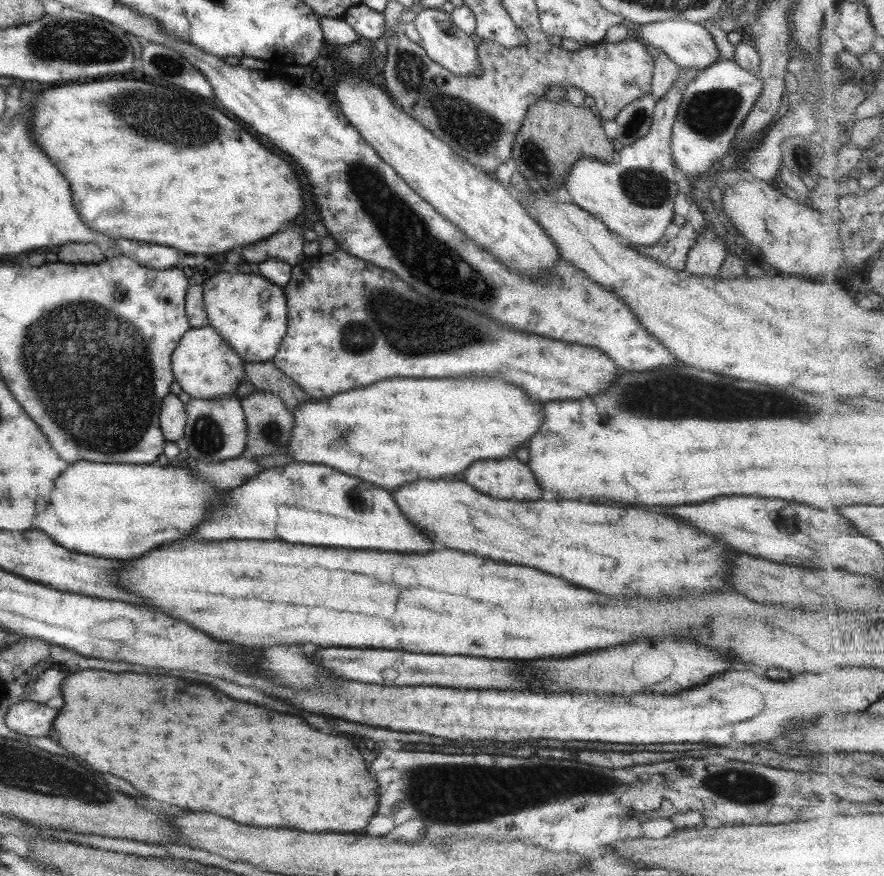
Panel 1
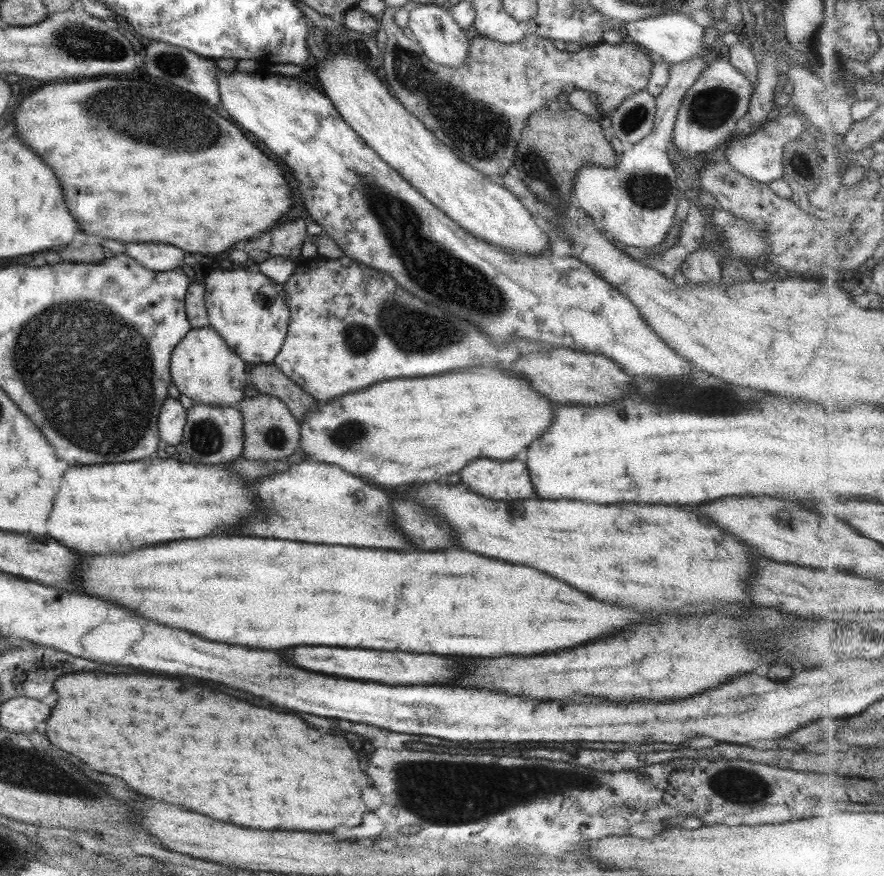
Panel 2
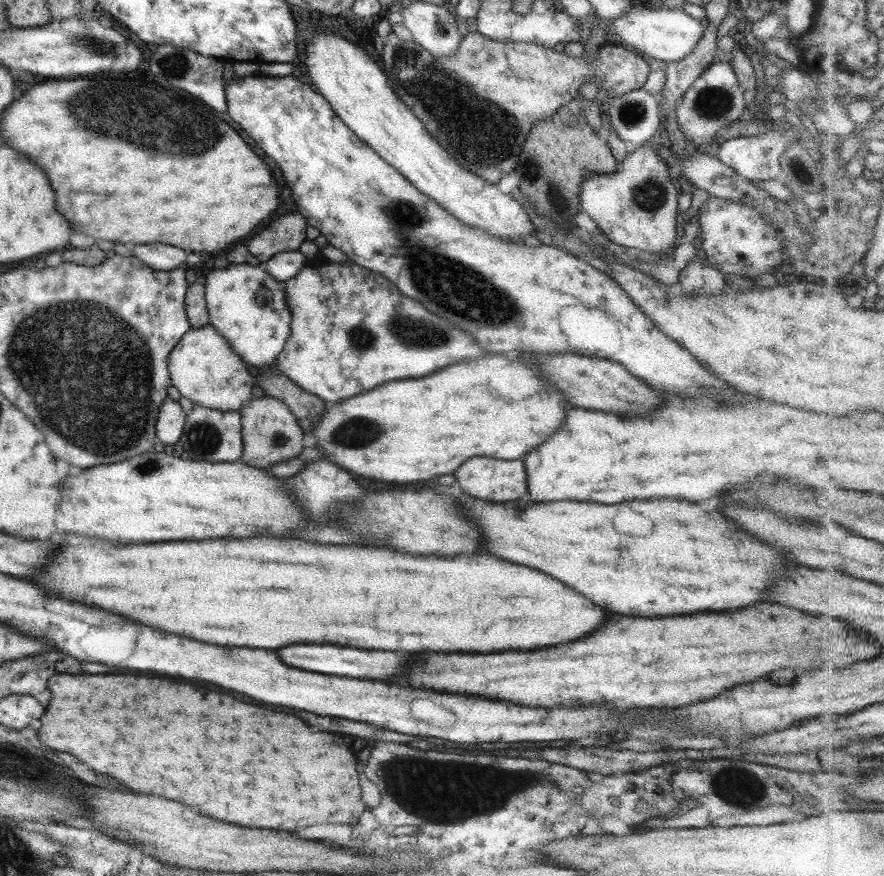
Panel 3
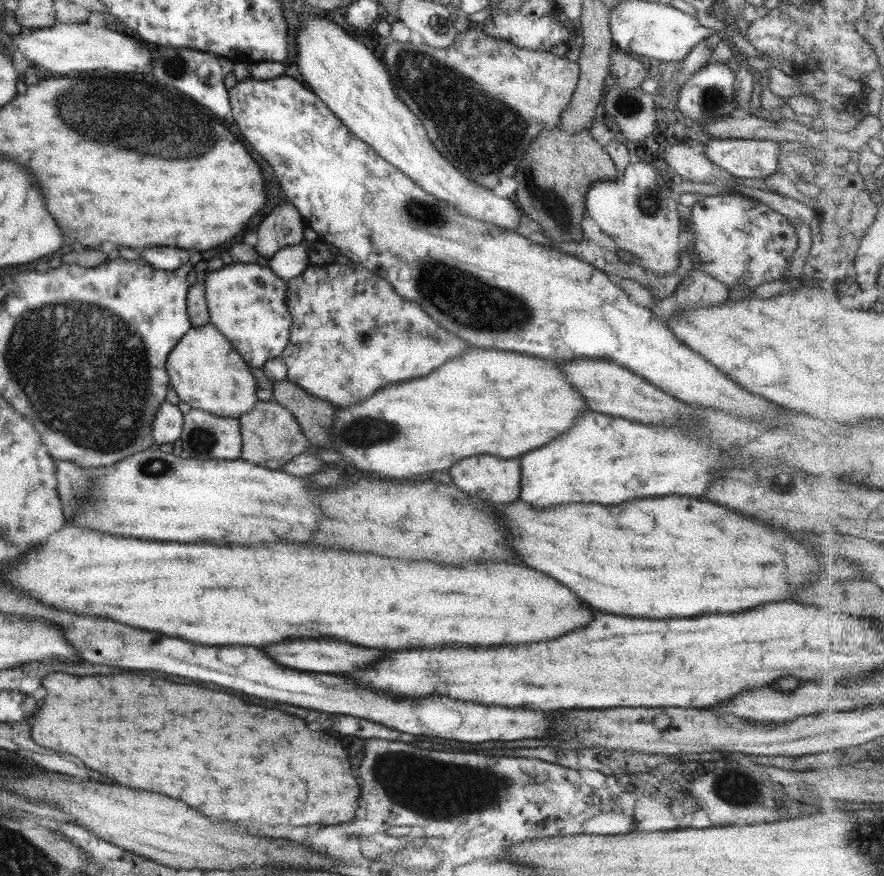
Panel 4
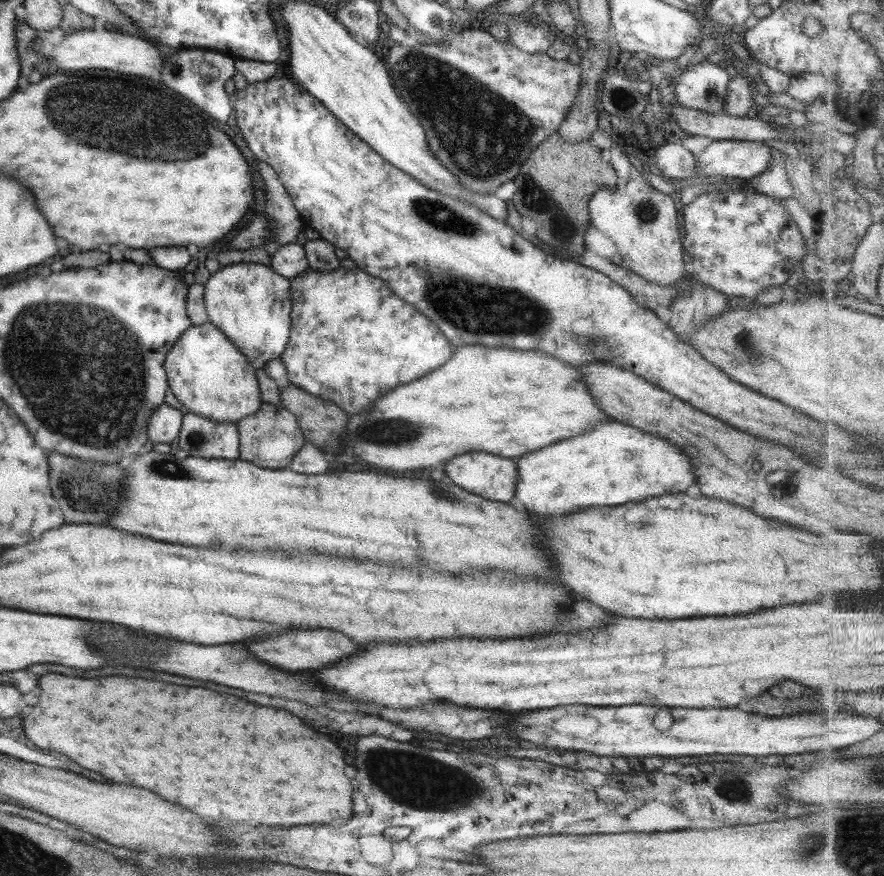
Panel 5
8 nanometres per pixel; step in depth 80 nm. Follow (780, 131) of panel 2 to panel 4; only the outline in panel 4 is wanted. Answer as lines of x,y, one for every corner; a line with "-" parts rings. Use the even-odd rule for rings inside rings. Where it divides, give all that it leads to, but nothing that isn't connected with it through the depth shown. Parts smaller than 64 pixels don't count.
710,138
704,147
704,157
729,176
765,178
779,171
779,147
774,140

